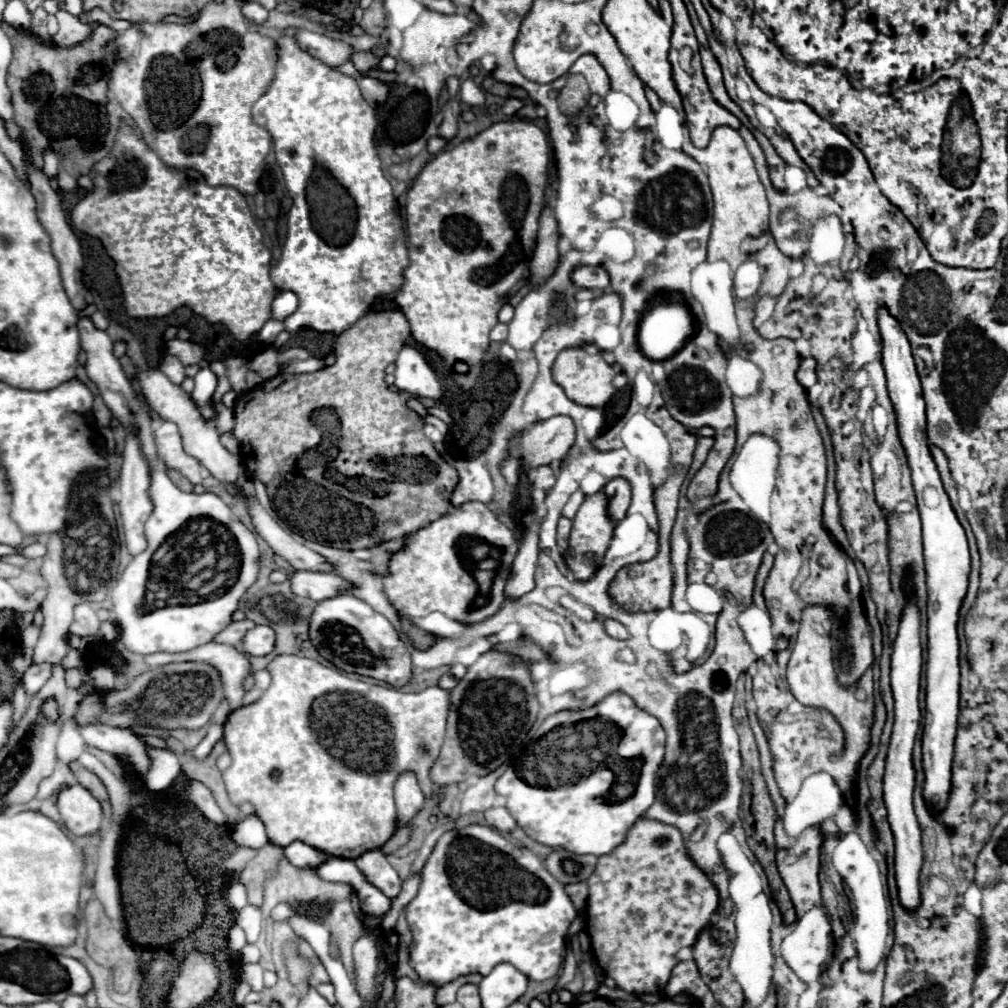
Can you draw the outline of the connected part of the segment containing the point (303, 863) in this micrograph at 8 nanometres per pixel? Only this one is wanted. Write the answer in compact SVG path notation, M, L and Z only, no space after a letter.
M292 842L290 846L284 848L284 856L290 860L290 864L294 864L296 868L300 870L308 870L308 868L314 868L322 862L328 860L326 854L318 852L316 848L304 844L304 842Z

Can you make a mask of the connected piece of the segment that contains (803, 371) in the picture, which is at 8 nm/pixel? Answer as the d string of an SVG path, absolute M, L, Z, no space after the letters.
M802 358L798 372L796 372L796 378L804 388L810 388L812 384L816 384L816 360L814 358Z

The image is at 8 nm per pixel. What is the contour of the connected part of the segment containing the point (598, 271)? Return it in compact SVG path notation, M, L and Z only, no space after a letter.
M576 266L570 274L570 280L578 286L578 288L606 288L610 284L608 274L602 266Z

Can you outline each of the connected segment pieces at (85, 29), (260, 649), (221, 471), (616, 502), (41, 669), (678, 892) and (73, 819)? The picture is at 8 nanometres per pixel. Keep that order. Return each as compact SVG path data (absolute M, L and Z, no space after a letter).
M58 10L56 18L58 18L58 24L60 24L60 32L54 36L54 42L58 46L80 44L96 28L96 24L82 24L78 18L74 18L72 14L68 14L66 10Z
M254 626L254 630L246 632L242 640L242 650L252 656L270 654L274 648L274 630L270 626Z
M138 370L138 382L142 388L142 396L146 400L146 404L150 406L150 410L154 410L162 420L174 422L178 426L178 432L182 434L182 446L186 450L186 454L190 454L192 458L196 458L204 468L210 470L210 474L220 480L220 482L236 482L236 478L240 474L244 474L244 462L240 456L230 454L222 444L220 444L220 434L216 428L216 420L218 414L214 414L210 420L206 420L198 406L192 402L190 394L186 394L180 386L172 384L168 380L168 376L160 370Z
M612 478L604 484L602 492L610 498L610 518L620 522L630 506L630 484L624 478Z
M40 664L40 666L30 666L24 674L22 674L22 684L26 694L36 694L44 682L50 678L50 664Z
M640 818L628 830L626 842L598 858L598 864L588 878L588 890L586 932L592 938L592 954L602 972L614 978L616 986L634 994L656 994L666 986L670 972L676 966L676 952L696 942L696 934L710 922L710 916L718 908L718 890L688 858L680 832L674 826L646 818Z
M72 784L66 790L60 790L58 810L66 828L76 836L96 834L100 828L100 802L82 784Z

